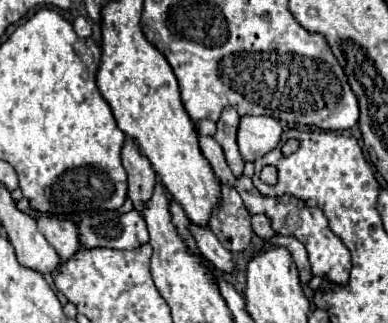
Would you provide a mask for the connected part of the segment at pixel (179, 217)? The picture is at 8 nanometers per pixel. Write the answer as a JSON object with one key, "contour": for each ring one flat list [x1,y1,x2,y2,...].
{"contour":[[172,201,172,203,170,203,170,213,172,213,172,221,174,221,174,225,178,227,178,231,180,231,180,235,182,235,184,239,186,239,186,243,188,243,188,247,190,247,192,251,198,251,198,249,196,249,196,243,192,241,192,235,188,233,188,225,190,225,188,221,190,221,190,219,186,217,186,213,184,213,184,209,182,209,182,207,180,207,180,205,176,203,176,201]]}

